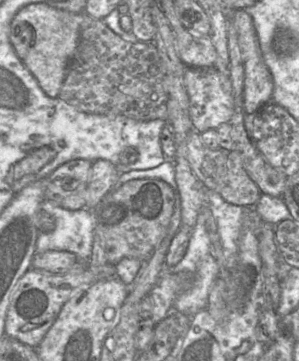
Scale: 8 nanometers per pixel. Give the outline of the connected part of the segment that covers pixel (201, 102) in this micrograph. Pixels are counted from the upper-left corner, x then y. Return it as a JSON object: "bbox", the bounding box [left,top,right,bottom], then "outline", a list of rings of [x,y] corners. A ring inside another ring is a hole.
{"bbox":[184,66,235,134],"outline":[[[215,66],[186,67],[184,82],[189,97],[189,114],[200,134],[230,122],[235,105],[232,84],[227,73]]]}

